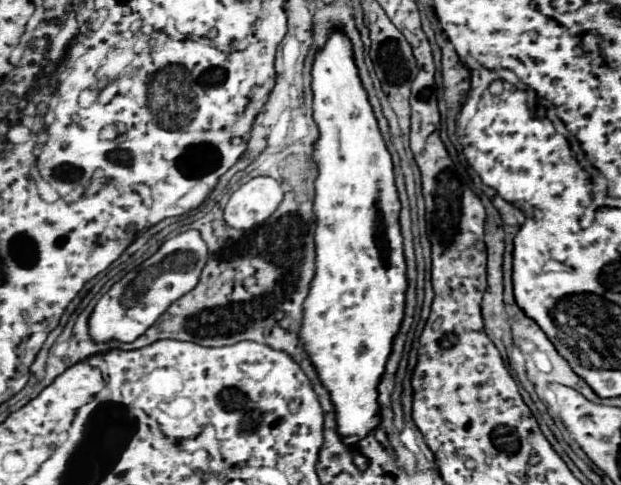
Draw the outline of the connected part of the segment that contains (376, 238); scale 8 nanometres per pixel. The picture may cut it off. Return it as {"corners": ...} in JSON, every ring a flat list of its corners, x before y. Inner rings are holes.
{"corners":[[334,32,324,50,318,52,312,66,314,120,320,136,316,140,314,160,318,162,318,180,314,196,316,212,316,276,304,302,302,342,308,354,328,352,328,364,318,376,330,392,336,408,338,432,346,444,354,444,380,424,380,406,376,386,382,378,384,364,392,352,392,338,400,328,406,292,406,262,402,252,402,234,398,224,400,202,394,186,392,158,380,136,366,90,358,78,352,58,352,44]]}

